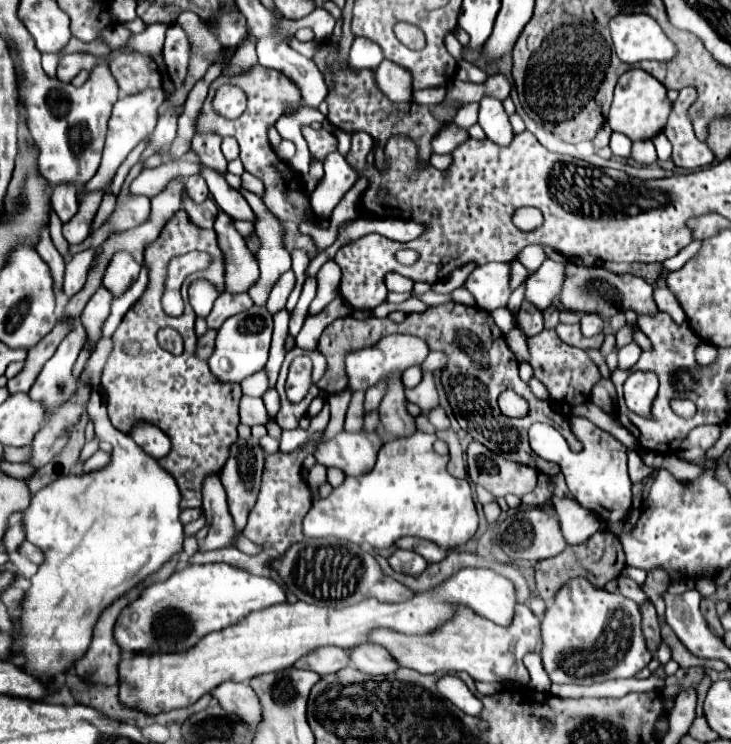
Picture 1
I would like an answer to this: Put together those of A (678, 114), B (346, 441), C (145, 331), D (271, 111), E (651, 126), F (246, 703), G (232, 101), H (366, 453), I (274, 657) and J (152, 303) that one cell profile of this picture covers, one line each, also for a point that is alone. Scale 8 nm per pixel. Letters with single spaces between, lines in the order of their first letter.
A
B H
C J
D
E
F
G
I

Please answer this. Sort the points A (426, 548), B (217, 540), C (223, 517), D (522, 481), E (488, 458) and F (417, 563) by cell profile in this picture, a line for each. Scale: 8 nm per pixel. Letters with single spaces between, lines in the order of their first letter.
A
B C
D E
F

